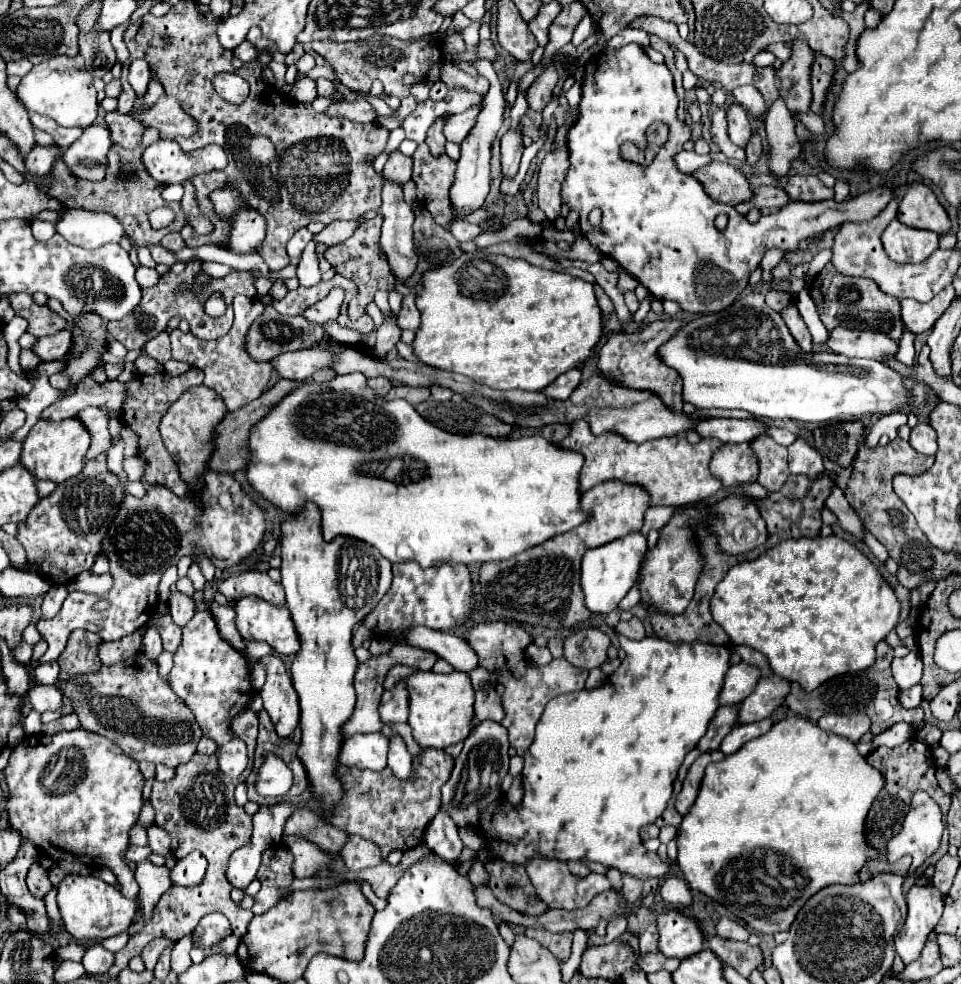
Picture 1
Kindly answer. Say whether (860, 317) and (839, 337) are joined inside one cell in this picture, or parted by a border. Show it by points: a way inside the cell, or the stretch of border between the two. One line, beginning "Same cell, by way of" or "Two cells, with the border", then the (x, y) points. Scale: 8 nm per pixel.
Two cells, with the border (828, 330), (833, 330), (838, 326), (848, 327), (849, 329), (876, 330), (879, 333), (887, 334), (887, 337), (898, 342)

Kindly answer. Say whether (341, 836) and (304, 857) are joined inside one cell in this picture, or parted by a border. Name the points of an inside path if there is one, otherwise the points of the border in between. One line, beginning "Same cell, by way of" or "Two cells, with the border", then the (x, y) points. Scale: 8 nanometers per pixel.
Two cells, with the border (285, 835), (304, 837), (304, 840), (312, 841), (312, 844), (319, 845), (321, 849), (324, 849), (325, 851), (328, 851), (331, 854)

